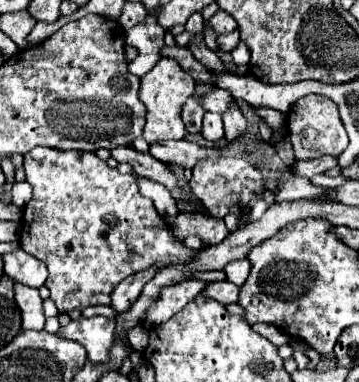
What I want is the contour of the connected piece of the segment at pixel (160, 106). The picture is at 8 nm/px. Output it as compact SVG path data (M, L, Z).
M162 59L158 67L148 71L140 79L140 99L146 105L146 127L144 127L142 137L148 143L166 141L166 139L184 139L186 127L180 119L180 111L192 93L194 93L192 77L186 71L182 71L174 59Z

